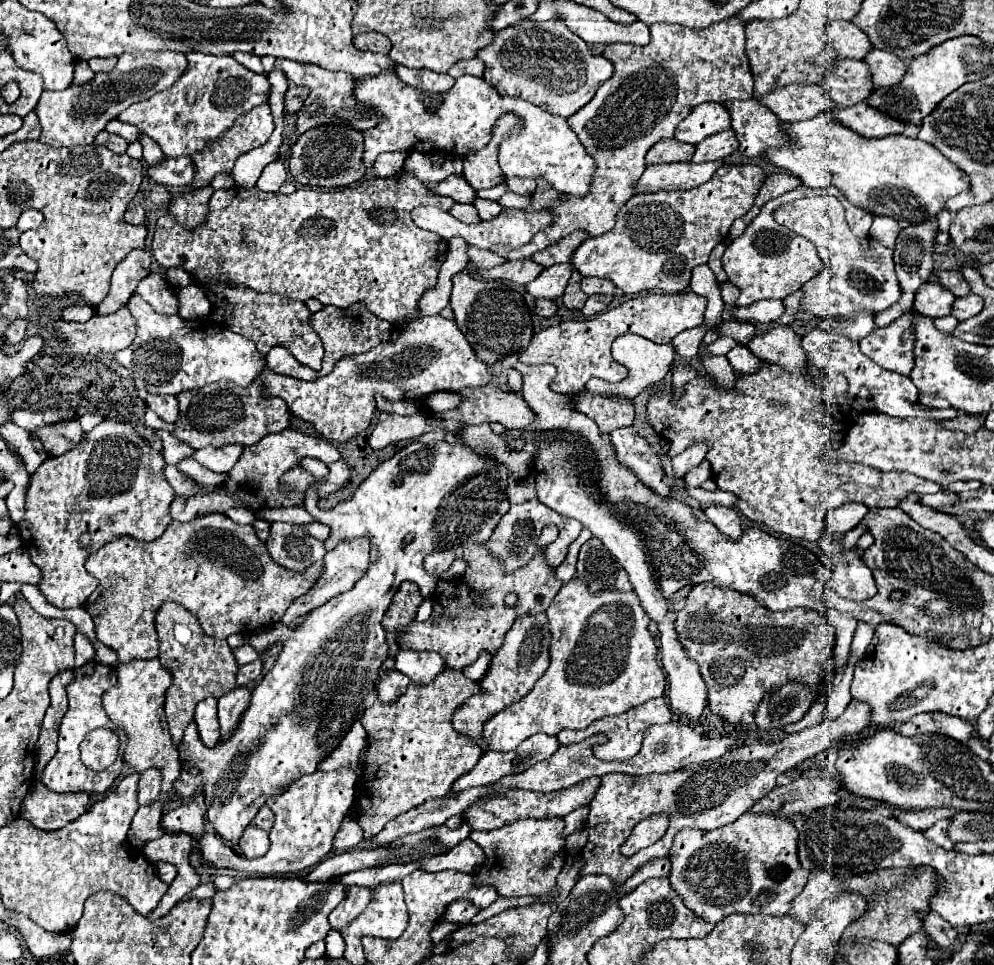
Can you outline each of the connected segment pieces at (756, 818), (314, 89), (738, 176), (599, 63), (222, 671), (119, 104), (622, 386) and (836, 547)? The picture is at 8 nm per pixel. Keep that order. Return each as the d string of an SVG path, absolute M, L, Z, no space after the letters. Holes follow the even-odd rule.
M744 812L736 822L716 828L716 830L680 830L672 842L670 850L670 884L682 896L684 904L700 918L716 924L728 914L770 914L784 916L792 906L792 898L800 894L804 884L808 882L808 870L804 870L798 862L796 854L798 832L794 824L786 818L778 818L772 814L754 814Z
M278 60L276 68L284 72L284 76L288 78L290 84L304 84L310 88L310 96L304 100L304 106L300 110L300 118L296 124L296 136L304 134L306 130L324 124L324 120L332 120L332 118L342 118L344 122L348 122L350 126L354 126L356 130L370 130L372 126L380 124L384 120L382 114L376 114L376 110L372 110L370 106L362 104L356 100L354 96L354 88L356 88L356 78L346 74L346 72L328 72L322 70L316 64L300 64L300 62L292 62L292 60Z
M724 164L708 182L692 190L636 194L620 208L614 228L604 236L584 240L570 264L582 276L612 280L624 294L684 292L692 268L706 264L712 248L726 240L730 224L752 208L764 178L760 166Z
M520 20L494 34L494 40L478 54L484 60L484 80L492 82L504 96L518 96L538 108L568 118L586 106L598 86L612 76L612 62L592 56L588 44L572 34L562 20L532 22Z
M166 602L160 606L160 610L156 612L156 632L160 642L158 660L166 670L172 672L172 684L170 690L166 692L164 710L166 710L166 722L172 734L172 742L174 746L178 746L186 726L192 722L194 706L208 696L220 698L222 694L236 688L238 664L226 640L216 640L204 634L196 616L190 614L180 604ZM184 634L188 634L188 638L184 638Z
M124 52L118 64L108 74L94 74L86 84L70 84L60 92L42 92L42 100L36 106L40 118L40 142L54 148L70 148L78 144L92 144L96 134L106 124L120 116L130 104L152 98L156 92L170 88L186 72L186 56L178 52Z
M624 334L624 336L618 336L612 344L612 356L616 362L624 364L628 368L628 378L618 382L618 384L608 384L604 380L596 380L592 378L586 386L588 390L592 392L600 392L600 394L622 394L624 398L636 398L640 392L644 392L646 388L650 388L652 384L658 384L660 380L664 380L666 372L668 372L668 366L672 364L674 360L674 348L670 344L654 344L642 336L636 336L636 334Z
M826 528L824 536L818 540L824 554L832 560L832 588L850 600L868 600L876 594L876 584L872 570L862 562L862 556L854 550L842 550L842 534Z

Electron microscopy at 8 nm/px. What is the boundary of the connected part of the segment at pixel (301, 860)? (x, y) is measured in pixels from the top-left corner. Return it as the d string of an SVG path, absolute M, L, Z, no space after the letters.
M334 770L334 772L314 772L302 776L298 782L288 786L280 796L268 798L268 806L274 812L276 820L270 830L270 850L254 860L238 856L228 848L212 830L206 830L202 838L196 840L202 860L216 868L242 870L246 874L296 874L306 868L316 866L332 850L332 840L340 830L344 816L348 814L354 800L356 774L352 770Z

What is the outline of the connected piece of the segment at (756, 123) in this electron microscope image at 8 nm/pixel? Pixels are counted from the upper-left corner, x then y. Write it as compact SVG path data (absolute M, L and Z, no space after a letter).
M754 98L724 102L732 118L732 130L740 144L740 154L762 158L768 148L782 148L788 138L780 130L780 120Z

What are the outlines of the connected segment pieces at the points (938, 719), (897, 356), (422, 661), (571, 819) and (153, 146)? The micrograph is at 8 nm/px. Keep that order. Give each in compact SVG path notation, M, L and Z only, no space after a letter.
M932 712L932 714L916 714L916 718L900 724L900 734L904 736L916 736L916 734L946 734L962 744L968 744L970 736L974 734L974 728L964 722L962 718Z
M904 312L890 326L860 340L860 350L878 366L908 376L914 367L914 338L912 312Z
M400 650L396 656L396 670L406 674L414 684L426 686L444 670L444 660L436 652Z
M583 806L566 815L563 818L566 825L566 834L572 834L574 830L578 830L578 828L584 828L588 814L589 807Z
M142 134L142 136L140 136L140 142L142 142L142 148L144 148L144 160L146 160L148 164L154 164L154 162L158 162L158 160L164 158L160 146L158 146L152 138L148 138L148 136Z

